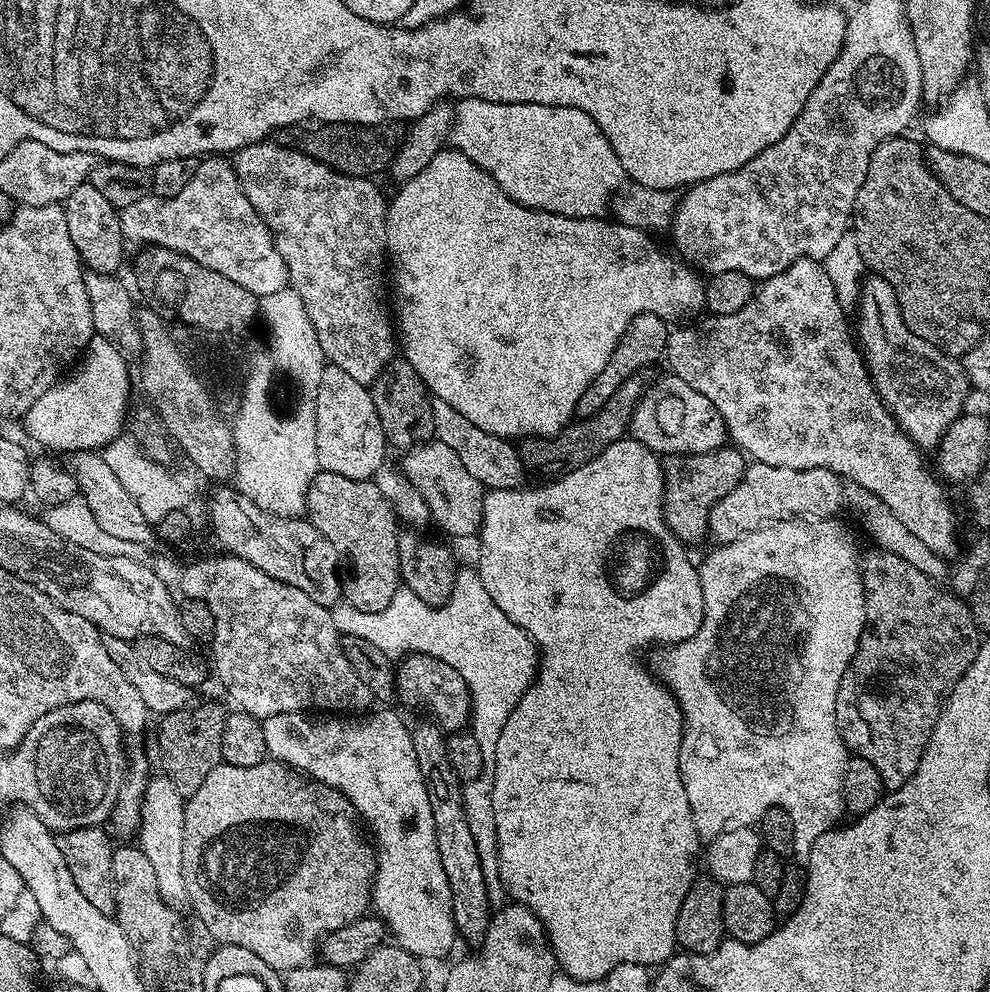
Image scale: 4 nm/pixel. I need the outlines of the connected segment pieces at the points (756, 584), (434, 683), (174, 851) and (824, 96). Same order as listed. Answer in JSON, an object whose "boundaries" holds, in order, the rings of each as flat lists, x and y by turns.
{"boundaries":[[[769,527,759,528,750,534,746,534,742,538,738,538,729,544,721,544,713,547,713,552,705,558,704,561,699,561,698,567,700,569,700,581,702,582,702,598,704,599,704,617,702,618,702,626,689,640,681,640,673,643,660,656,660,672,658,676,661,681,666,685,673,698,675,698,680,713,684,716,684,737,680,743,680,777,686,786,686,798,690,802,690,810,694,818,694,826,696,827,696,835,700,838,711,838,723,832,725,828,746,824,749,826,755,825,762,818,762,814,766,814,766,810,770,810,774,806,778,806,782,811,788,813,792,829,794,830,794,838,796,839,796,847,794,849,795,859,797,861,807,861,810,850,814,846,814,842,818,842,818,838,822,838,822,834,826,834,826,830,837,827,841,823,840,815,845,815,846,809,844,806,844,799,842,798,842,774,846,770,846,762,849,758,849,751,844,746,844,739,840,737,840,731,836,725,836,695,838,694,838,686,842,682,842,678,848,669,848,663,851,661,848,656,852,656,853,643,856,640,856,635,860,632,860,588,856,588,856,580,852,580,852,548,848,548,848,544,840,544,840,540,836,540,836,532,817,532,815,533,814,542,815,547,819,548,836,548,836,556,832,556,832,564,822,564,819,558,812,558,808,565,799,564,798,561,788,561,788,544,787,539,778,539,777,533,772,532]],[[410,652,395,665,395,669,396,691,399,699,409,700,412,704,421,700,432,711,431,719,445,733,458,733,469,723,472,715,470,690,462,678,462,674,458,674,458,670,454,670,454,666,446,666,446,662,442,662,430,654]],[[160,774,158,778,149,779,148,789,144,791,144,807,140,809,140,830,138,847,150,858,154,866,156,887,169,901,176,902,185,895,184,875,182,874,182,838,184,837,185,797,178,794,174,782]],[[884,56,835,60,810,94,802,115,778,143,762,150,746,166,691,185,683,193,670,229,675,251,701,273,741,272,753,282,782,274,786,266,799,260,823,261,849,231,852,207,874,150,883,140,909,131,922,105,923,91,918,60,884,60]]]}

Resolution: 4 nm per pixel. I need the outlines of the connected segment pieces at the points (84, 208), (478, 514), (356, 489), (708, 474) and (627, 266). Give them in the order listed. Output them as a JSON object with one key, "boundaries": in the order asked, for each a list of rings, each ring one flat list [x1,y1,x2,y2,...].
{"boundaries":[[[87,182,82,186,74,186,74,190,70,190,70,194,62,201,62,207,66,214,66,230,70,230,70,242,74,242,74,250,78,250,80,263,85,269,107,276,119,273,126,241,117,208]],[[438,439,417,444,420,444,417,448,415,446,409,447,403,453,403,456,405,455,404,468,402,467,404,479,416,487,418,494,422,494,428,507,429,517,435,523,437,520,438,523,444,524,445,530,452,536,475,537,480,531,480,520,484,517,484,497,486,495,484,485,478,482,478,478,472,477,470,470,466,470,466,466,462,466,462,458,458,458,458,454,454,454,454,450,450,450,450,446,446,446]],[[326,471,317,472,310,482,306,494,306,519,334,545,336,551,352,567,352,577,342,584,343,599,350,606,362,609,380,609,389,604,394,594,402,587,400,578,400,532,393,505,382,494,379,483,375,479,355,480,342,478,342,474,330,474]],[[725,446,693,456,670,456,663,461,664,470,664,520,671,535,685,545,693,546,708,536,710,510,738,482,744,479,745,453,735,446]],[[442,150,430,158,430,162,418,175,403,181,397,188,400,189,397,190,396,197,391,197,388,205,387,259,390,261,390,284,391,287,392,284,396,287,394,324,398,329,398,344,403,359,410,362,424,387,435,399,446,402,446,406,454,406,462,418,474,422,474,426,478,426,478,430,486,430,486,434,501,436,509,442,529,436,556,436,572,423,576,416,578,398,582,398,582,394,586,394,586,386,590,386,590,382,602,374,626,326,630,326,638,314,653,312,658,318,669,322,684,322,692,318,687,316,705,311,705,281,700,281,701,277,683,259,675,255,667,256,652,241,655,239,649,233,608,218,579,220,522,206,500,189,490,173,470,162,470,158,459,151]]]}

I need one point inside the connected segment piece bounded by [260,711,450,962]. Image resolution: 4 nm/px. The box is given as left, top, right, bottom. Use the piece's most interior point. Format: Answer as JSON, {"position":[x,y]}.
{"position":[370,759]}

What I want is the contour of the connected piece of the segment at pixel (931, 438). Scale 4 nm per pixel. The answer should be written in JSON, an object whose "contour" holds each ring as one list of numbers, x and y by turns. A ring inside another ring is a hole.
{"contour":[[869,275,863,281,858,301,860,312,860,332,858,328,858,344,867,363,872,383,876,385,876,393,880,395,884,405,896,418,897,424,912,437,913,444,921,449,935,449,943,438,944,433,956,420,957,416,965,411,964,399,970,393,968,376,964,373,964,365,955,356,948,356,942,350,930,346,906,322,900,313,898,298,890,286,881,276]]}

